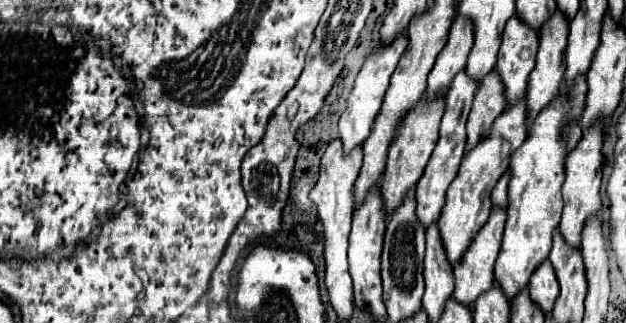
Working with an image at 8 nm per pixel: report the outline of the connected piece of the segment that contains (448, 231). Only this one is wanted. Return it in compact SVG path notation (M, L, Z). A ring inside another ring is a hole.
M522 100L522 102L518 102L518 106L512 106L510 110L502 112L496 118L496 122L490 130L490 136L486 140L482 140L474 150L464 154L464 160L458 168L458 178L454 178L454 182L450 184L450 190L446 194L446 206L438 220L446 258L452 266L456 266L462 260L464 252L470 248L472 240L476 238L476 234L482 230L482 226L490 218L490 212L492 212L490 190L494 188L498 178L508 170L512 150L520 148L526 140L524 120L526 120L526 104Z

